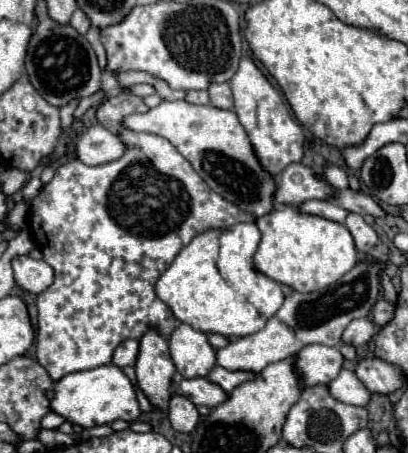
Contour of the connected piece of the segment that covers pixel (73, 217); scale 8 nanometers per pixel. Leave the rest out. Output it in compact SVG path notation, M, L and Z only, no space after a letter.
M129 95L129 99L109 99L105 103L99 105L97 109L97 119L101 125L105 125L109 131L117 133L123 141L125 141L125 155L117 161L111 161L104 165L96 167L87 166L80 160L74 159L61 165L57 171L55 171L55 177L51 179L51 183L43 187L42 191L33 199L33 205L31 205L31 233L33 233L33 239L35 239L35 245L41 247L41 253L43 253L43 261L47 261L53 271L55 271L55 279L53 283L37 297L37 309L39 309L39 323L37 323L37 361L47 369L47 373L51 375L53 381L73 373L73 371L85 371L85 369L95 369L95 367L101 367L101 365L107 365L111 361L111 355L113 355L113 349L125 341L125 339L141 339L143 333L151 327L155 327L165 339L173 333L175 329L175 315L171 313L171 309L155 295L155 283L157 283L157 277L161 277L161 273L169 267L169 261L173 261L173 257L177 257L177 253L199 233L205 231L205 229L221 229L221 227L231 227L235 223L239 223L239 217L241 221L253 221L255 217L241 211L237 205L229 203L227 199L223 199L219 193L211 191L209 185L205 185L205 181L195 173L195 169L189 165L189 161L185 157L181 157L181 153L177 153L177 149L165 141L163 137L157 137L157 135L149 135L149 133L129 133L129 129L117 129L117 121L121 121L121 117L129 115L129 113L141 113L149 109L141 97L133 97Z

